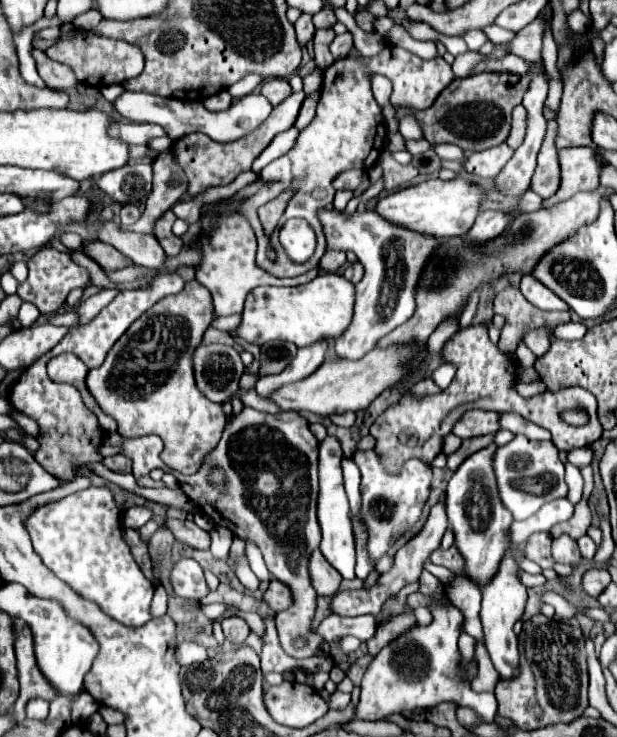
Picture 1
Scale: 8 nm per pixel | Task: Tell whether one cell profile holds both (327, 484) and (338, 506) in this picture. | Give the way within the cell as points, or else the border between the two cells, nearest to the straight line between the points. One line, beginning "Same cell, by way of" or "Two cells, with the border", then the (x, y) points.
Same cell, by way of (331, 495)

